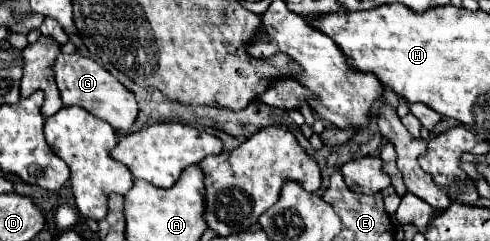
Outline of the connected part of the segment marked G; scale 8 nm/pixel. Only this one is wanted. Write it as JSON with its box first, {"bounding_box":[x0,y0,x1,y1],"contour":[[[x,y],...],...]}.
{"bounding_box":[52,54,138,130],"contour":[[[60,54],[54,64],[52,72],[58,84],[58,90],[62,94],[64,106],[80,106],[88,112],[94,112],[94,116],[110,122],[116,130],[128,130],[138,114],[138,104],[134,94],[124,88],[108,70],[104,70],[98,62],[92,58],[86,58],[82,54]]]}

